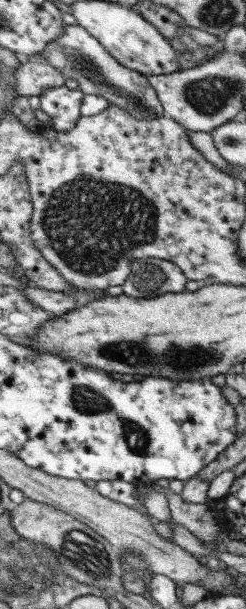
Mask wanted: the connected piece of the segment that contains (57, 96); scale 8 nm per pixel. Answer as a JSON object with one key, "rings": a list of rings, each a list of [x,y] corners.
{"rings":[[[67,86],[46,89],[40,95],[40,107],[43,113],[49,115],[52,128],[58,132],[69,131],[80,118],[80,107],[84,93],[71,90]]]}

